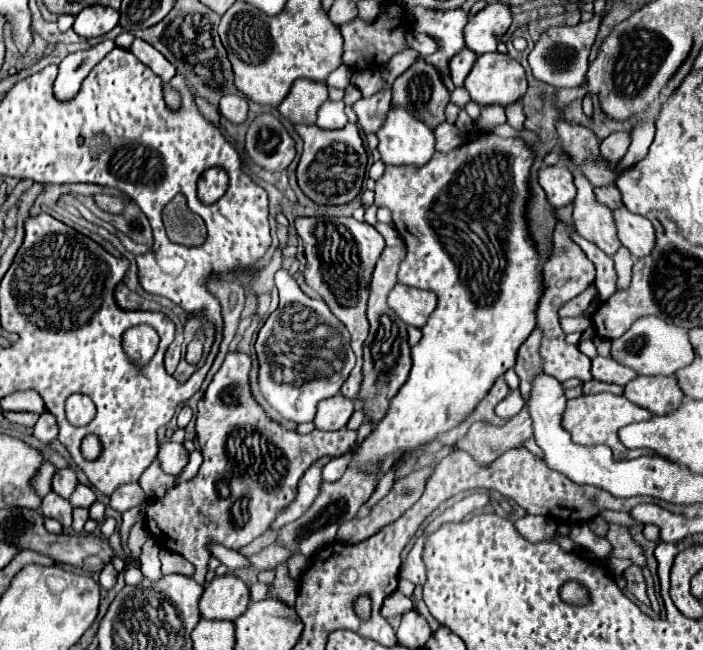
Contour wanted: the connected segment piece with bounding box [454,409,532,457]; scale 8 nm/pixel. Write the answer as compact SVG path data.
M526 409L504 425L496 427L490 423L474 423L470 431L454 443L458 449L472 453L474 457L500 457L510 449L518 449L526 439L532 437L532 419Z

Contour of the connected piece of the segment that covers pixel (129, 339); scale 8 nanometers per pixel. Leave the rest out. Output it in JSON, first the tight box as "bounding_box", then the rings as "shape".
{"bounding_box":[122,325,158,365],"shape":[[[150,325],[130,327],[122,335],[122,349],[134,361],[134,365],[148,365],[158,347],[158,333]]]}

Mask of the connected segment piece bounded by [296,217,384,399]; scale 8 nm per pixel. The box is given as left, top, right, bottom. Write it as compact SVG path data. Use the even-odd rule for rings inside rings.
M300 217L296 221L296 231L304 241L304 281L326 301L330 311L348 327L352 335L356 367L344 381L342 395L346 395L348 399L356 399L362 381L362 343L366 341L370 327L366 319L368 281L384 249L384 239L372 225L356 221L354 217Z

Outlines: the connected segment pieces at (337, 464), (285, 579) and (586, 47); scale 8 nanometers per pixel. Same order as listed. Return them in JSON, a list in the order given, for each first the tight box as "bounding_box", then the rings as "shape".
[{"bounding_box":[322,457,350,481],"shape":[[[338,457],[338,459],[330,461],[322,471],[324,481],[338,481],[342,477],[342,473],[348,469],[348,465],[350,465],[350,461],[346,457]]]},{"bounding_box":[270,563,298,607],"shape":[[[284,563],[278,565],[278,567],[276,567],[276,579],[274,579],[274,583],[270,585],[270,597],[274,597],[274,599],[278,599],[278,601],[282,601],[282,603],[286,603],[286,605],[290,605],[290,607],[294,607],[296,589],[298,589],[298,585],[296,585],[296,581],[288,575],[286,565],[284,565]]]},{"bounding_box":[528,11,606,87],"shape":[[[602,11],[600,15],[594,15],[586,23],[578,23],[576,27],[550,27],[528,55],[528,63],[534,77],[554,87],[580,87],[586,79],[588,55],[604,17],[606,17],[606,11]]]}]

